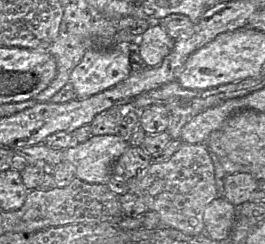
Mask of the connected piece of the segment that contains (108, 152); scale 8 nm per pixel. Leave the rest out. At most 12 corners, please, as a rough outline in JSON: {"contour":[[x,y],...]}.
{"contour":[[118,135],[91,136],[64,149],[75,175],[107,184],[128,143]]}

